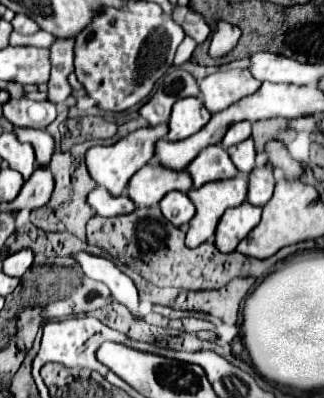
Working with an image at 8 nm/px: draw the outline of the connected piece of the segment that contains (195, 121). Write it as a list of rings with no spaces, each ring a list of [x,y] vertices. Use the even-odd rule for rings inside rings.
[[[199,98],[177,100],[177,104],[173,106],[173,112],[171,112],[171,118],[169,118],[167,140],[177,142],[177,140],[185,140],[185,138],[193,136],[209,122],[209,118],[211,118],[211,114],[207,112],[207,108],[203,106],[203,102]]]

